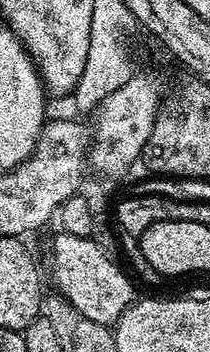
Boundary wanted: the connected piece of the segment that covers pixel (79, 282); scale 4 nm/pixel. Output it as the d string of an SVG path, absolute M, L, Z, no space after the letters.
M62 231L57 236L51 244L51 280L55 283L54 291L74 308L81 310L85 318L93 318L93 322L98 324L114 326L124 310L133 303L132 277L126 271L123 273L114 264L115 260L99 250L88 237L77 237Z

